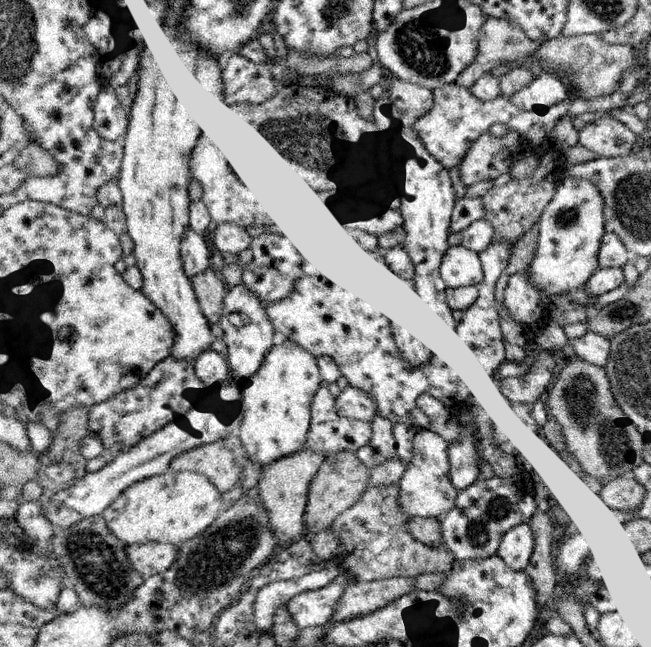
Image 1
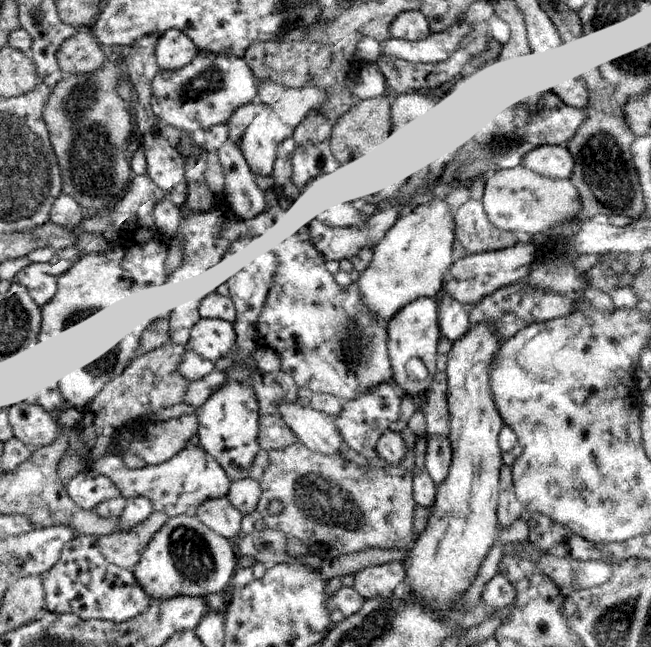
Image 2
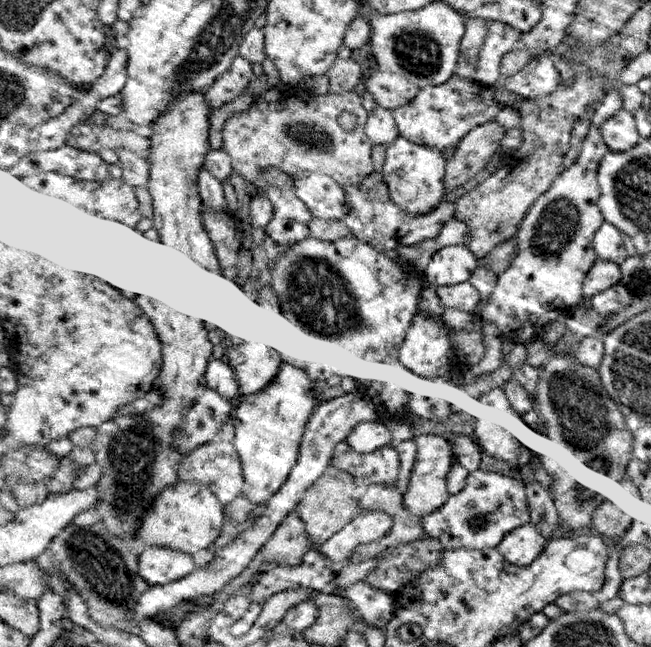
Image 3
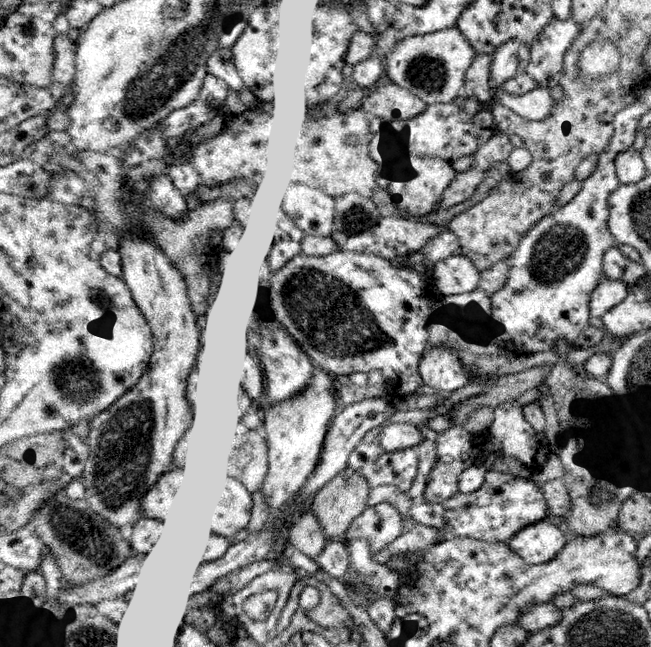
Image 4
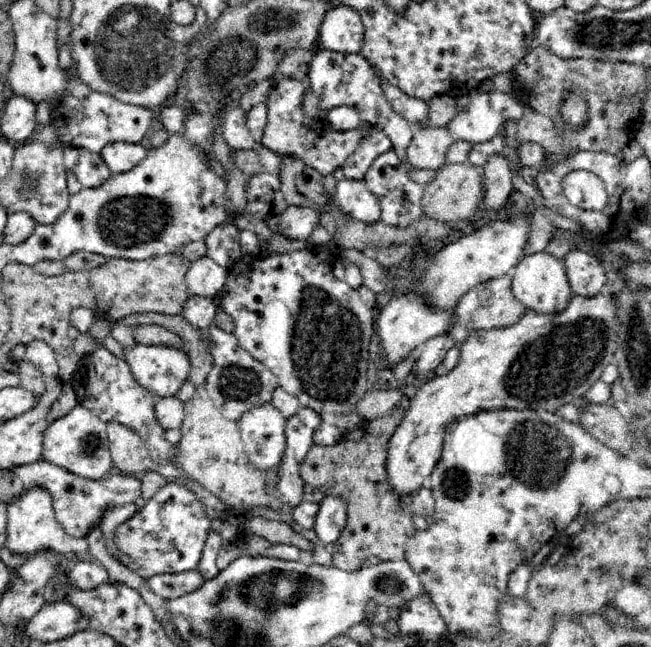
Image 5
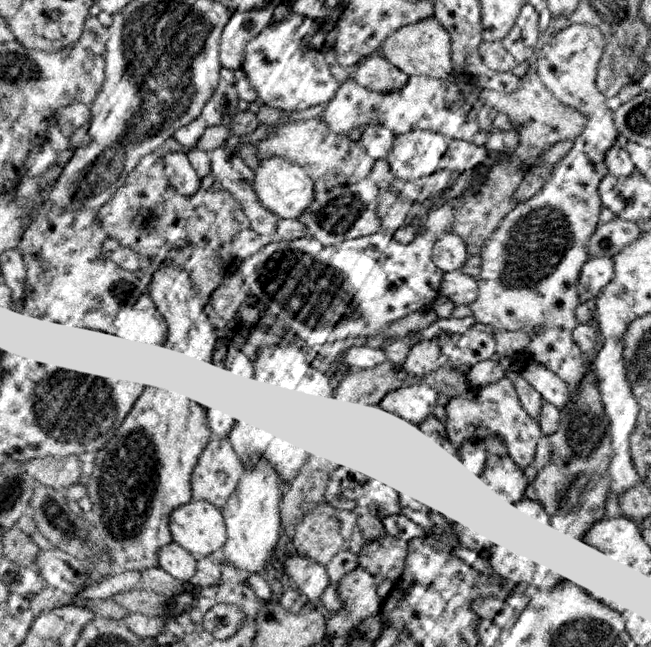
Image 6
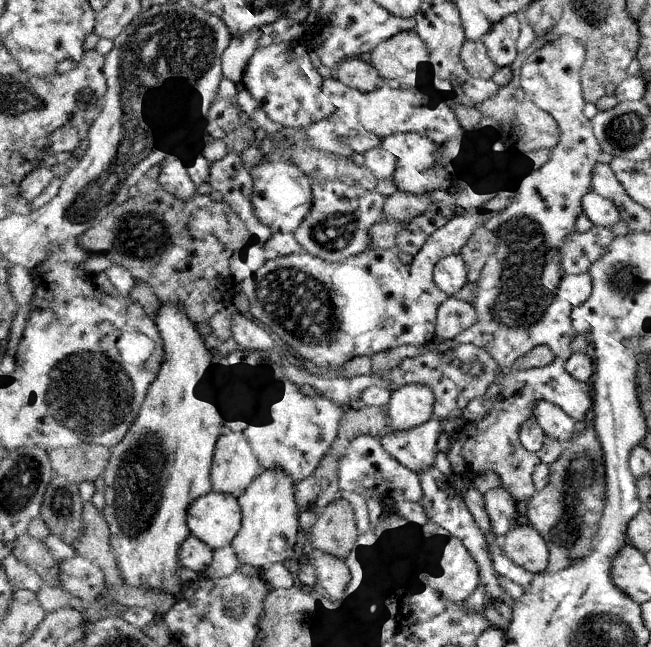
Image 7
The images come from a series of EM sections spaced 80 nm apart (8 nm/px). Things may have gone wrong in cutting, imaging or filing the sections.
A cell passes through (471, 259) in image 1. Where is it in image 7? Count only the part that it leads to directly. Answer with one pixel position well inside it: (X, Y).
(451, 274)

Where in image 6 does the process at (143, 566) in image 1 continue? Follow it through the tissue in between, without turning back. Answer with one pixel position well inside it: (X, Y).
(182, 564)

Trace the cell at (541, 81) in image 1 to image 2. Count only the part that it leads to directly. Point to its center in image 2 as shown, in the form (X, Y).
(85, 488)

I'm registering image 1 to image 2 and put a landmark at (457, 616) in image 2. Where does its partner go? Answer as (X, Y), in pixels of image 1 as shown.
(136, 93)

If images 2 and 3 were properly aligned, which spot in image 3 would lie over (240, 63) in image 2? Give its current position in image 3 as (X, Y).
(453, 549)

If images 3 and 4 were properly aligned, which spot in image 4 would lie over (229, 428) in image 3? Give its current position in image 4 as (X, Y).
(256, 423)

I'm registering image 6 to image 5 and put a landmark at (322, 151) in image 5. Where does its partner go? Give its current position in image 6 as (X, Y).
(463, 413)

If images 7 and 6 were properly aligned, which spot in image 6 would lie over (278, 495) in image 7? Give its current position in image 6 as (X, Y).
(261, 509)

